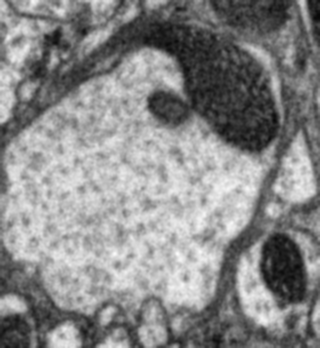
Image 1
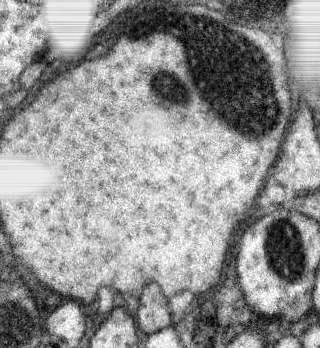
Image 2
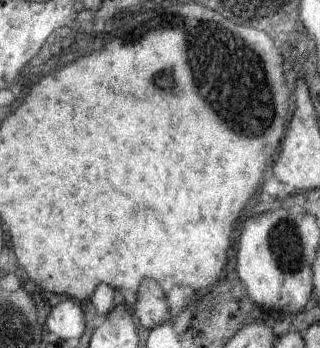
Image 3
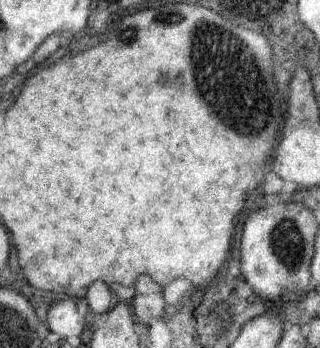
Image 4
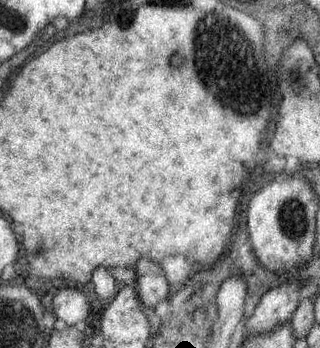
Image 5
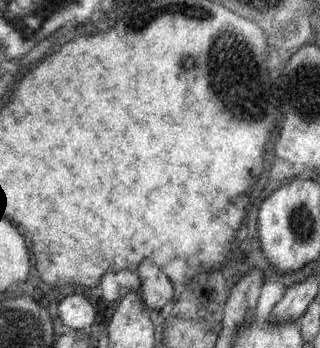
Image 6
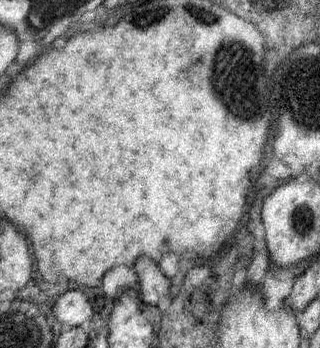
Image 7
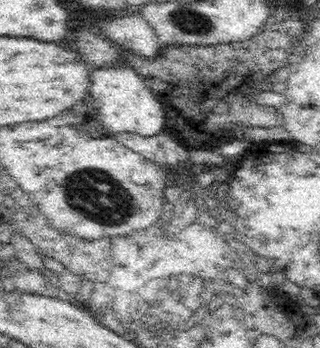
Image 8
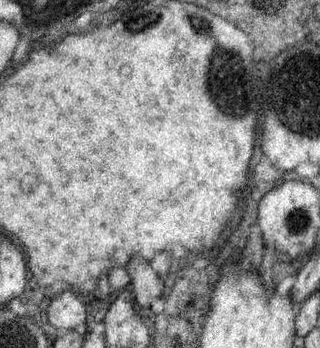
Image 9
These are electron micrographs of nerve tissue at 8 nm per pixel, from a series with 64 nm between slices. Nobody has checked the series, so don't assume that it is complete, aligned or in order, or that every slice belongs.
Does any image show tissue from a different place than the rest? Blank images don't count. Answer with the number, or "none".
8

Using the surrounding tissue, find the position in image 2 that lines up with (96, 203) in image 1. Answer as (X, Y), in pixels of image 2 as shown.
(99, 189)

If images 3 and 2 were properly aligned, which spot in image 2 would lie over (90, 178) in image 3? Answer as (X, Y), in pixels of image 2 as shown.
(90, 178)

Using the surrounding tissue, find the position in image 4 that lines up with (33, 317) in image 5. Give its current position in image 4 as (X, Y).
(26, 328)

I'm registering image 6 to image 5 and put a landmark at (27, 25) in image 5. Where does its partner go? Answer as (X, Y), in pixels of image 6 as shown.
(39, 30)

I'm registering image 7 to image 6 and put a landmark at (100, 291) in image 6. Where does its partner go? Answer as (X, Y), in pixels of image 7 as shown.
(99, 291)

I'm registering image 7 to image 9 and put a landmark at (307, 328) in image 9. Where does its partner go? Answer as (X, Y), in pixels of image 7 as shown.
(312, 325)

